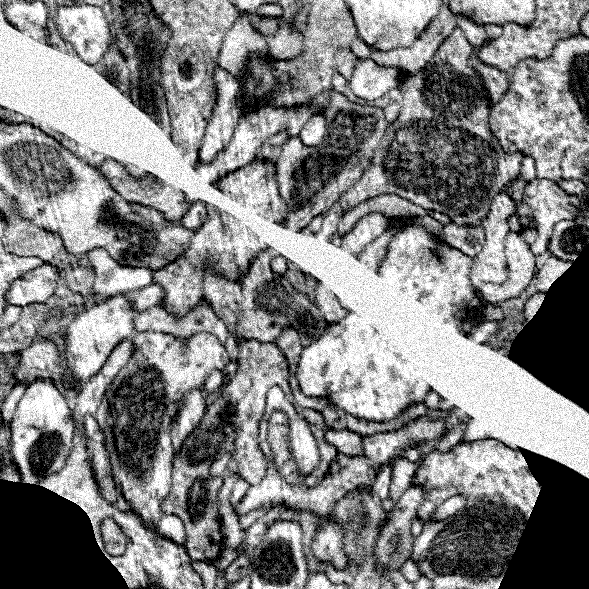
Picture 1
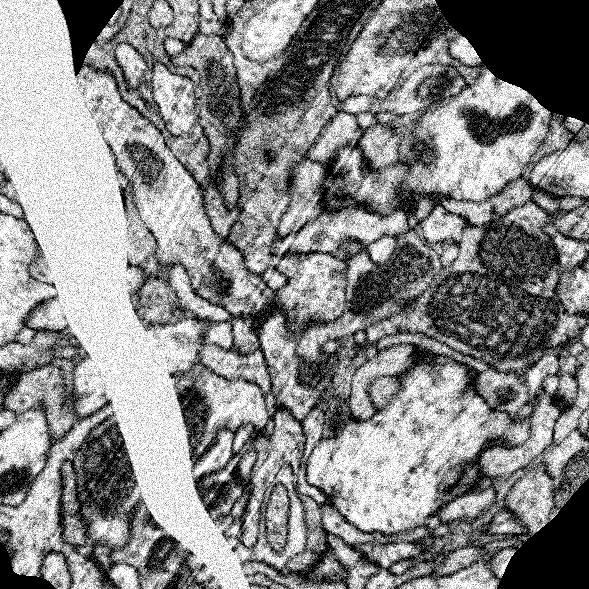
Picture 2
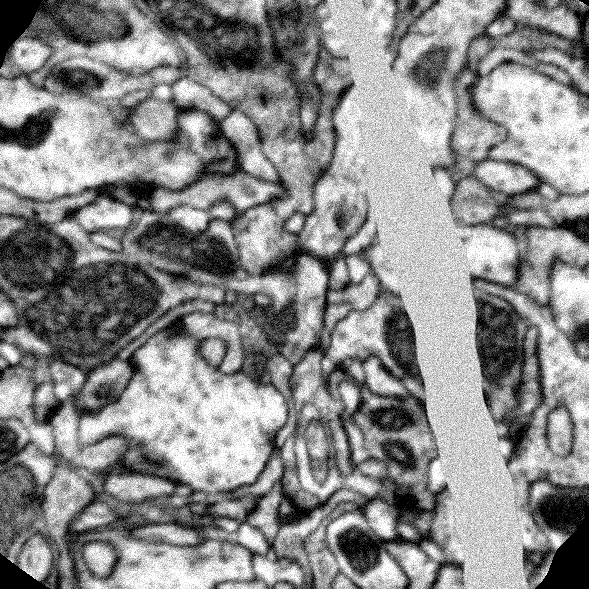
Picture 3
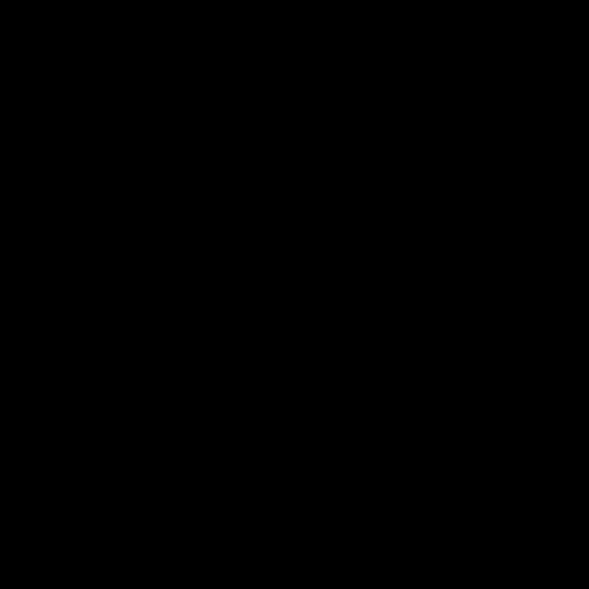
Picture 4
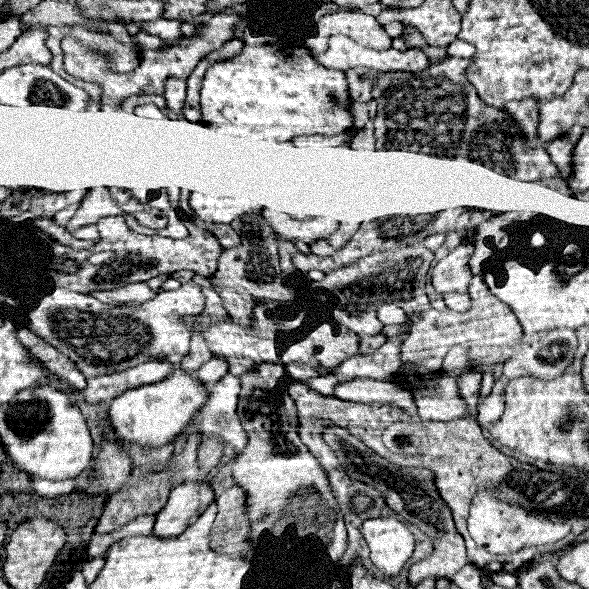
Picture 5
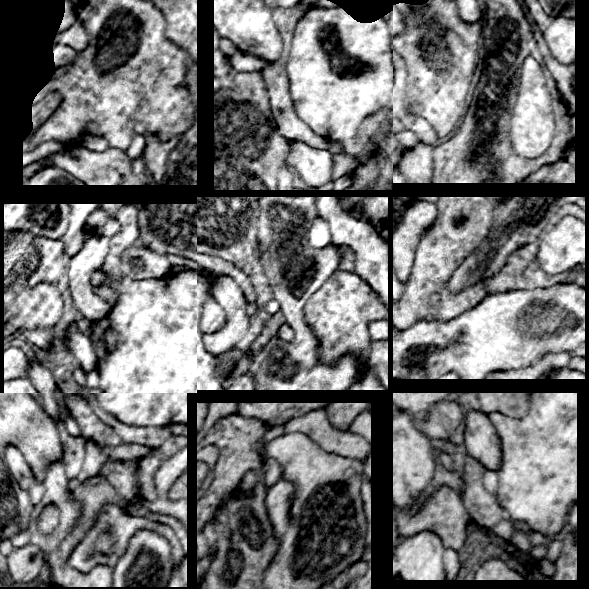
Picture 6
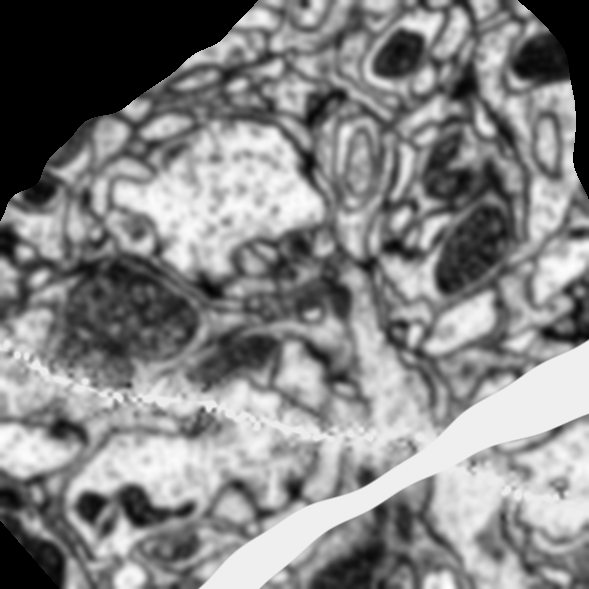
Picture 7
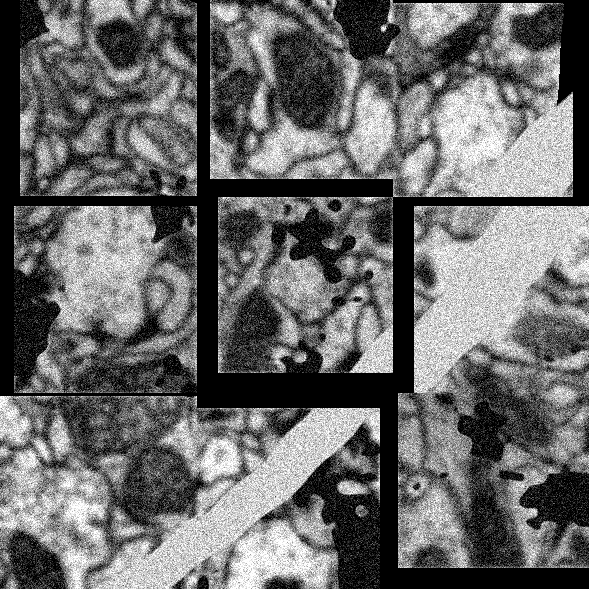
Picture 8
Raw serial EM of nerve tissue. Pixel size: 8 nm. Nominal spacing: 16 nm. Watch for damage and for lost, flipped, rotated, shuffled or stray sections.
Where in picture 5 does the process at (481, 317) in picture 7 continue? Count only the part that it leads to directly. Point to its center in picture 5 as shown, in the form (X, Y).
(165, 410)

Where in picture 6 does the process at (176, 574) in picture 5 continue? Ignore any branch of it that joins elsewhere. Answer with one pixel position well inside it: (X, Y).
(549, 459)

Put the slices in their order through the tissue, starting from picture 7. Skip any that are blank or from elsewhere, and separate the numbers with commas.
7, 3, 2, 6, 8, 1, 5

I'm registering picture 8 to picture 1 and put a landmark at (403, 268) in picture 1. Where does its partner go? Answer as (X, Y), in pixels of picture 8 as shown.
(121, 296)

